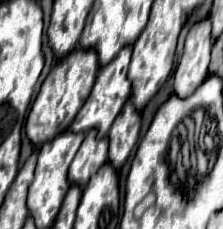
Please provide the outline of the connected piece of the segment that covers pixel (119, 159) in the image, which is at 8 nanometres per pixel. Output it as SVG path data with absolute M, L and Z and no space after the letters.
M129 99L109 131L109 163L115 169L119 169L127 161L131 149L139 139L139 129L141 129L141 117Z

